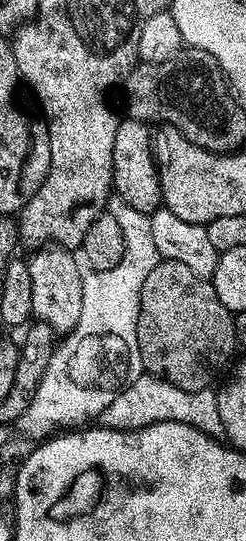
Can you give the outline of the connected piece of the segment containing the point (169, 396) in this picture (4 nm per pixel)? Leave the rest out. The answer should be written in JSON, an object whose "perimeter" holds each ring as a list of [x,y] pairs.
{"perimeter":[[[145,372],[131,386],[126,386],[124,392],[104,408],[104,412],[100,412],[96,422],[104,430],[139,430],[161,422],[179,422],[216,439],[221,439],[225,432],[213,389],[176,388],[176,384],[168,384],[163,378],[154,378]]]}

